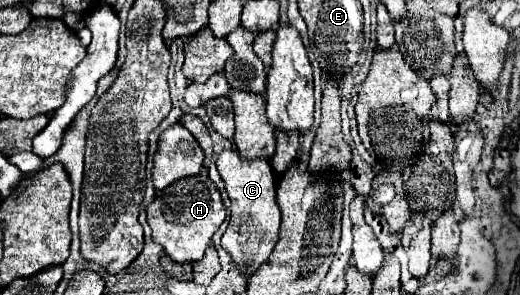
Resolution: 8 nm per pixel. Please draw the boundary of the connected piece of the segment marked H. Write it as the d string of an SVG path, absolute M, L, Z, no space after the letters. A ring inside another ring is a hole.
M206 174L188 176L188 178L174 182L172 186L168 186L164 190L162 196L158 196L148 206L146 214L148 214L148 224L152 228L154 242L160 244L166 250L166 254L178 264L202 260L206 248L210 246L214 232L226 218L226 210L220 200L220 192ZM192 180L196 184L192 184L192 188L188 188L190 186L188 182L192 182Z

